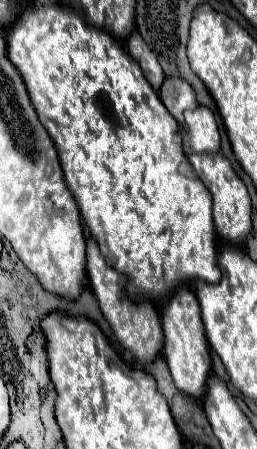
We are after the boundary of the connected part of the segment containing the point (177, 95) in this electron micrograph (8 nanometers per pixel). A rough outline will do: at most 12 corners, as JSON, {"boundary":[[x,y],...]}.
{"boundary":[[165,78],[159,96],[179,122],[183,110],[197,106],[191,86]]}

